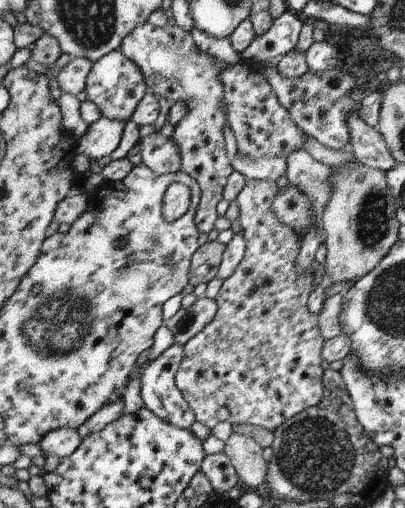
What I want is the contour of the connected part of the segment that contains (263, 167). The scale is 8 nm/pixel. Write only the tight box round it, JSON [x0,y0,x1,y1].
[233,153,287,182]

